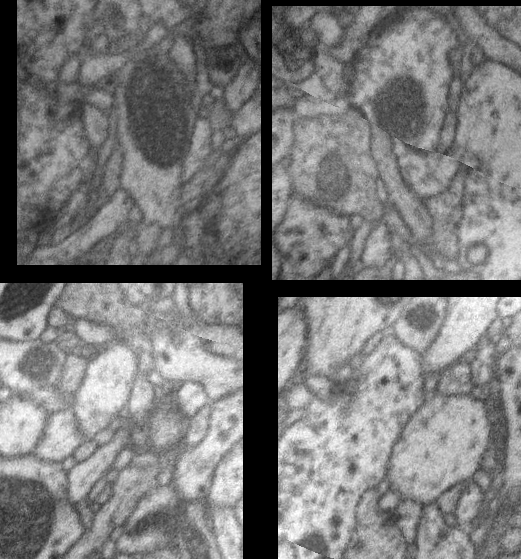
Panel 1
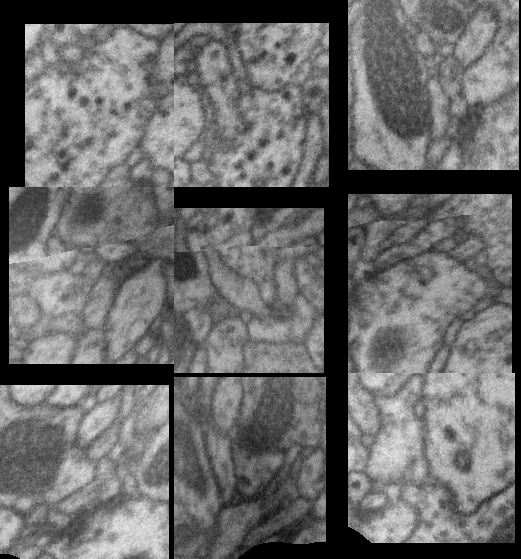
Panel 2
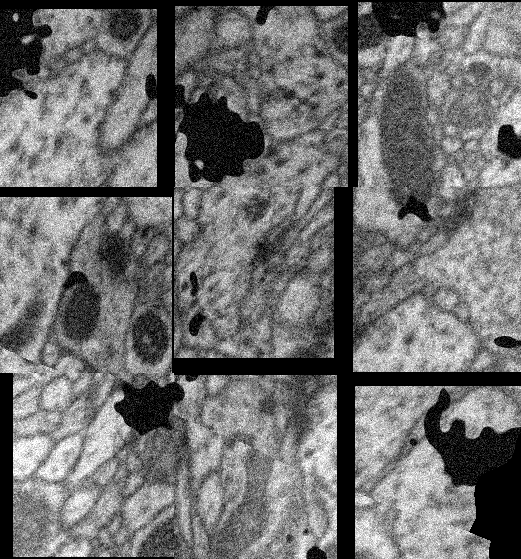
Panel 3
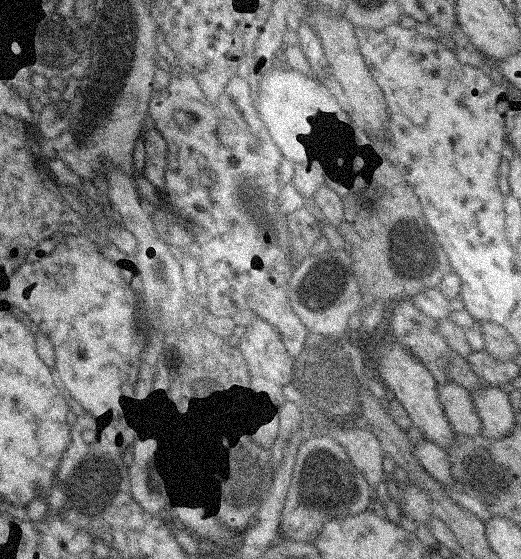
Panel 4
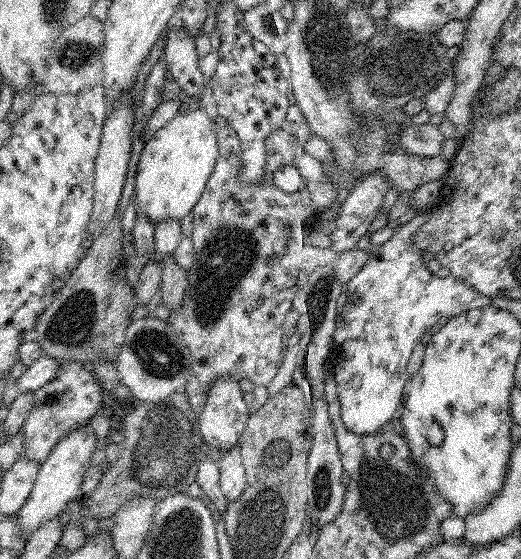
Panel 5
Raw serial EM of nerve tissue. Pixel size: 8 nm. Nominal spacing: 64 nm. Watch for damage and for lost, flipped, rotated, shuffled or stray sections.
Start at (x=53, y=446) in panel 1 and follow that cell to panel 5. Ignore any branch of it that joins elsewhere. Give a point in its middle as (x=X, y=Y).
(x=16, y=486)

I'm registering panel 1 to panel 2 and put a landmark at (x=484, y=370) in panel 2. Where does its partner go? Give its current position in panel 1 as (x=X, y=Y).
(x=493, y=136)

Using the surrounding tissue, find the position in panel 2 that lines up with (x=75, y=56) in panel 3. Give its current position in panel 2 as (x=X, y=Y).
(x=97, y=32)

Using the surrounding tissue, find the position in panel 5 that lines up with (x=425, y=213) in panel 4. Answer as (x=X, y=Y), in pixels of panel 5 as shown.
(x=65, y=287)

